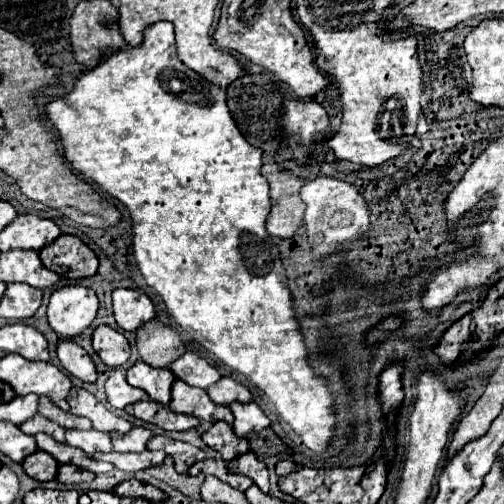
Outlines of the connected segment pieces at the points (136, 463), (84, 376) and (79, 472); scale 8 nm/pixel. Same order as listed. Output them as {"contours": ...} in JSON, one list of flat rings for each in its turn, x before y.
{"contours":[[[108,452,102,454,104,462,112,462,118,470,126,470,126,472,136,472,136,470,144,470,148,468,150,462,150,452,140,452,140,454,116,454,116,452]],[[64,340,58,344,56,348,56,354,58,354,58,360,60,364,78,380,82,382,96,382,98,378,98,372,96,372,96,366,92,362,92,358,88,356,88,352,78,346,76,342,72,340]],[[60,464,56,480,62,484,84,484,94,480,94,472,86,472,82,468,74,468,74,464]]]}

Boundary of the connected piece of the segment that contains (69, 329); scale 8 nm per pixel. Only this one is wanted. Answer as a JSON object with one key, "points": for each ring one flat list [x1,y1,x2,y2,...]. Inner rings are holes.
{"points":[[62,286,52,292,48,302,48,324,62,336,82,334,96,318,98,298,92,288]]}

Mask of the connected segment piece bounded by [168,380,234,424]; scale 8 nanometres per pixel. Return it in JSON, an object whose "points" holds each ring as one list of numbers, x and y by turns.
{"points":[[176,380,172,386,172,400,170,400,170,410,180,412,180,414,190,414,206,422,228,422,232,424,232,412,228,406,214,404,206,390,194,388,188,384,182,384,182,380]]}

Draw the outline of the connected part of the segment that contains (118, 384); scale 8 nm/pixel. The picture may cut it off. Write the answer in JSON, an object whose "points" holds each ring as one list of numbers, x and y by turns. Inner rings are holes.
{"points":[[114,370,106,380,106,398,108,398,108,404,112,404,114,408,126,408,128,404,134,404,146,398,146,392,130,386,122,370]]}

